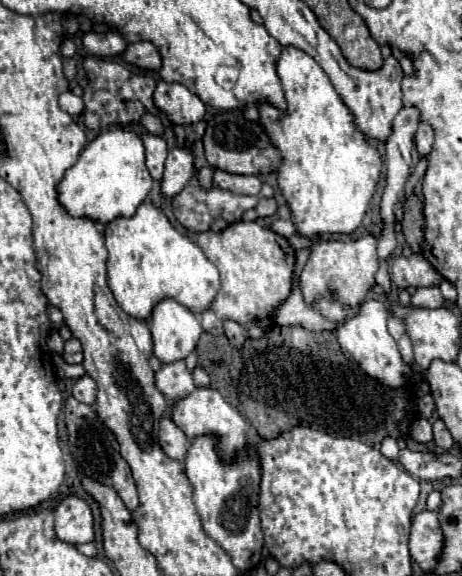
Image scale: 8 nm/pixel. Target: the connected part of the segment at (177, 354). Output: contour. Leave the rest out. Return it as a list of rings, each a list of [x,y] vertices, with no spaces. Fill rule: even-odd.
[[[172,297],[156,303],[148,323],[154,341],[154,355],[162,363],[184,359],[196,347],[204,331],[196,313]]]

